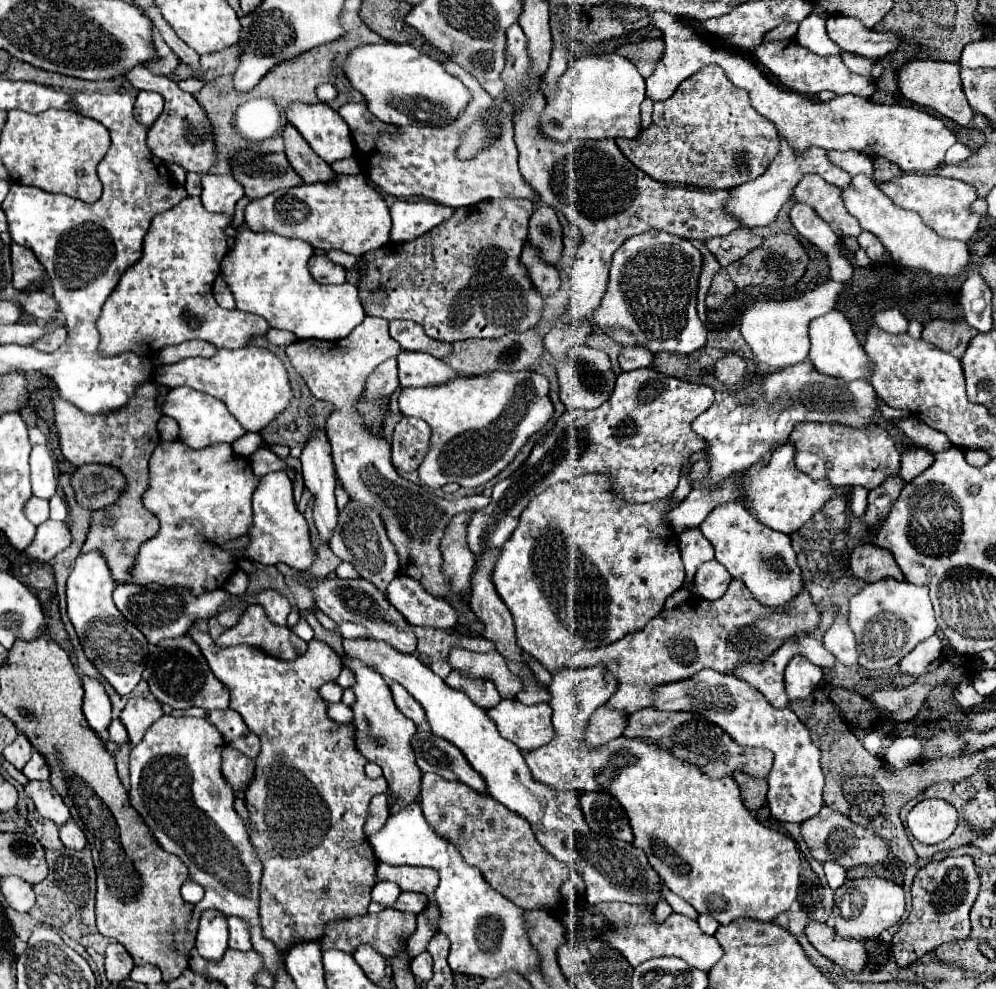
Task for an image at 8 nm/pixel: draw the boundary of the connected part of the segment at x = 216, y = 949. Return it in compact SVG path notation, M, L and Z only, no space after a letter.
M205 910L201 914L195 950L211 962L223 958L227 950L227 918L221 912Z

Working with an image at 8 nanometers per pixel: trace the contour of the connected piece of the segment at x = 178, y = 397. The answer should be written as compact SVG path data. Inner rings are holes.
M187 386L170 389L161 410L163 410L163 414L177 420L179 438L191 448L205 448L215 442L235 442L247 434L243 430L243 426L237 422L237 418L233 418L233 414L229 414L225 402L221 402L213 396L205 396L203 392L197 392Z

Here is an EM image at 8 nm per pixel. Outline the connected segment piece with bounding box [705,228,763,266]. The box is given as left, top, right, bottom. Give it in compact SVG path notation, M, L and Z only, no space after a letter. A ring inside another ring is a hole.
M737 228L727 236L711 238L705 242L705 248L715 254L717 262L721 266L729 266L735 260L741 260L745 254L749 254L753 248L757 248L763 242L763 238L751 234L749 228Z

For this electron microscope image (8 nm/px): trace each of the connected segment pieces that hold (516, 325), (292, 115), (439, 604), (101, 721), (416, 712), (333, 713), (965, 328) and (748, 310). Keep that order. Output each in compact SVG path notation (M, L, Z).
M481 200L479 204L457 208L453 216L413 242L389 242L363 256L365 272L359 284L361 296L383 284L387 302L383 306L363 302L369 316L385 320L413 320L421 324L427 336L441 342L459 342L469 338L501 338L509 332L525 332L539 324L545 310L545 298L533 286L527 268L521 264L521 252L527 244L527 224L533 212L531 200Z
M295 102L287 110L287 120L301 132L301 136L309 142L309 146L315 150L315 154L319 158L323 158L327 164L333 164L337 160L345 160L345 158L353 158L355 144L353 144L349 126L331 106L327 106L327 104L313 104L313 106L309 104L307 106L307 104Z
M409 576L393 578L393 582L385 590L385 596L413 626L451 630L461 614L447 600L429 598L419 582Z
M83 676L81 680L83 680L83 690L85 690L85 698L83 698L85 720L93 728L95 734L105 736L111 724L111 702L97 680L87 678L87 676Z
M389 682L389 688L391 688L391 694L393 694L393 700L395 700L395 706L407 716L411 718L417 726L419 724L425 724L427 718L425 718L425 712L421 708L421 704L397 682Z
M343 702L329 704L327 714L329 714L329 718L333 718L333 722L339 722L339 724L349 724L349 722L351 722L351 718L353 718L351 708L349 708L349 706L345 706Z
M931 320L923 326L921 338L931 342L933 346L939 346L941 350L953 354L955 358L961 358L969 340L977 336L977 330L971 328L965 320L949 322L949 320Z
M825 282L795 298L755 300L745 306L739 314L739 328L745 342L751 346L755 360L767 364L769 368L785 368L803 362L809 354L809 322L829 310L835 310L839 288L841 286L837 282Z

